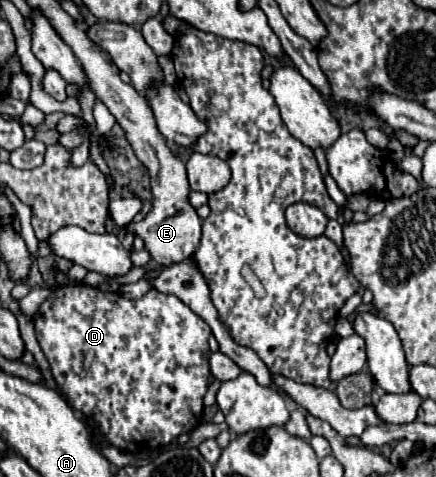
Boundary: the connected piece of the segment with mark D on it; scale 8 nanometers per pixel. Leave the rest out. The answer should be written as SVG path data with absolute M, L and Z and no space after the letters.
M70 283L70 285L58 287L40 305L40 309L36 311L36 315L32 317L32 321L34 321L34 327L36 327L38 343L40 343L42 351L44 351L44 355L46 355L46 359L50 361L52 375L54 375L56 383L60 385L62 393L66 395L70 407L74 411L80 411L80 413L92 417L110 445L118 447L120 451L128 451L128 453L148 453L148 451L154 451L158 447L162 447L162 445L174 443L182 433L188 433L188 431L192 431L192 429L196 429L200 425L202 411L204 411L202 399L204 399L204 393L208 389L208 377L210 377L210 367L208 367L208 357L210 357L208 337L212 335L212 331L210 331L208 323L202 317L198 317L188 305L184 305L178 297L164 295L164 293L156 291L156 289L150 289L144 297L132 301L132 299L122 297L120 293L102 291L98 287L90 287L90 285L84 285L84 283Z

